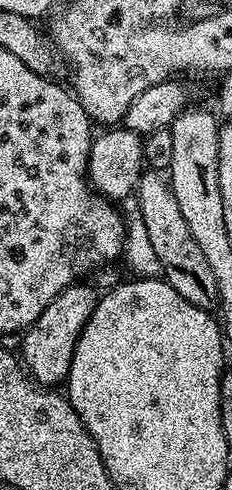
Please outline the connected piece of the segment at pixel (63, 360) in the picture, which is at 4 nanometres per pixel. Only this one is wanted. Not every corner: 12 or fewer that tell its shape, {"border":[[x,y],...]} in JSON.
{"border":[[75,283],[21,334],[20,360],[61,386],[99,290]]}

